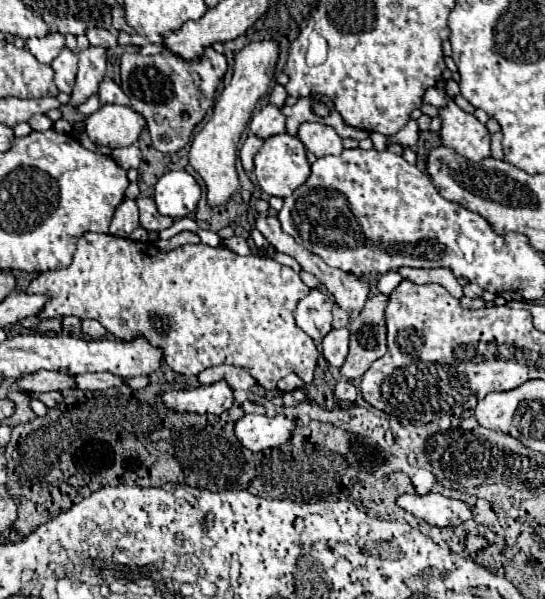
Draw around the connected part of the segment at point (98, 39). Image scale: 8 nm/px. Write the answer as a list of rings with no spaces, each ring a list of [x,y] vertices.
[[[89,29],[87,31],[87,39],[91,45],[99,45],[105,49],[111,49],[117,45],[117,37],[105,29]]]

